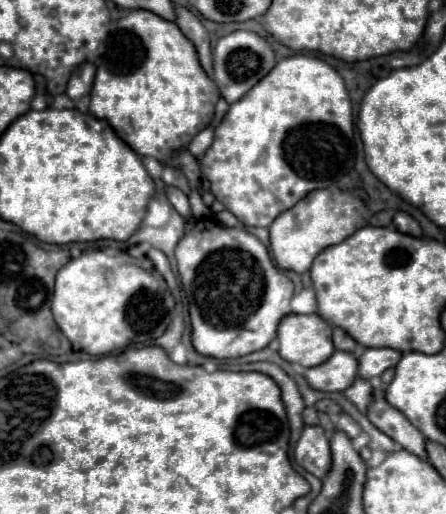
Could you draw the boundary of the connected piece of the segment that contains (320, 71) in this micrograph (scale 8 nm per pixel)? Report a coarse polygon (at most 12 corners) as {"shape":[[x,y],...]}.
{"shape":[[282,58],[200,160],[244,226],[354,166],[330,64]]}

